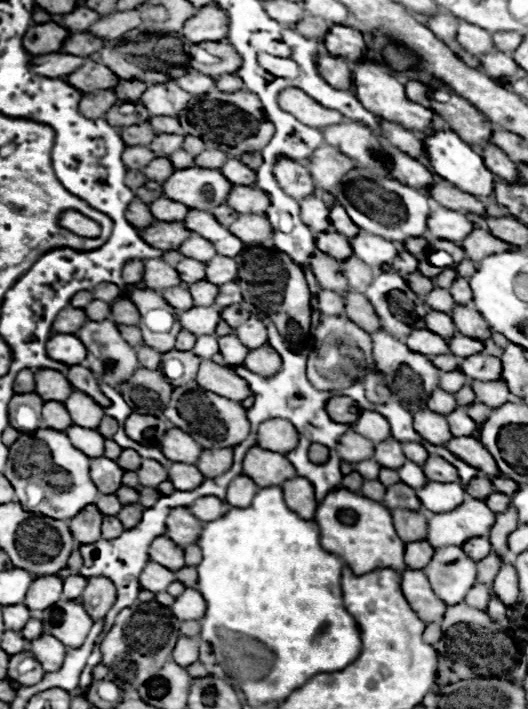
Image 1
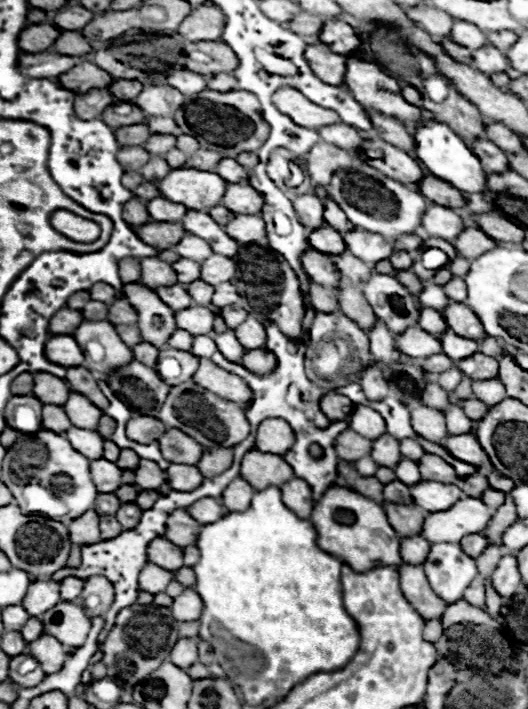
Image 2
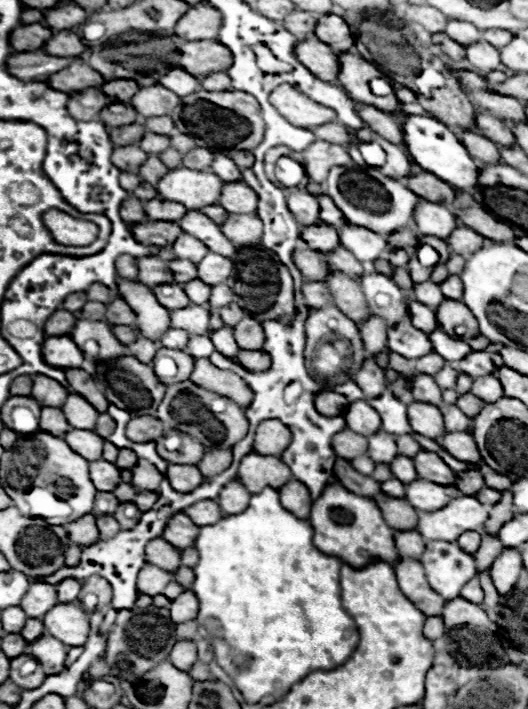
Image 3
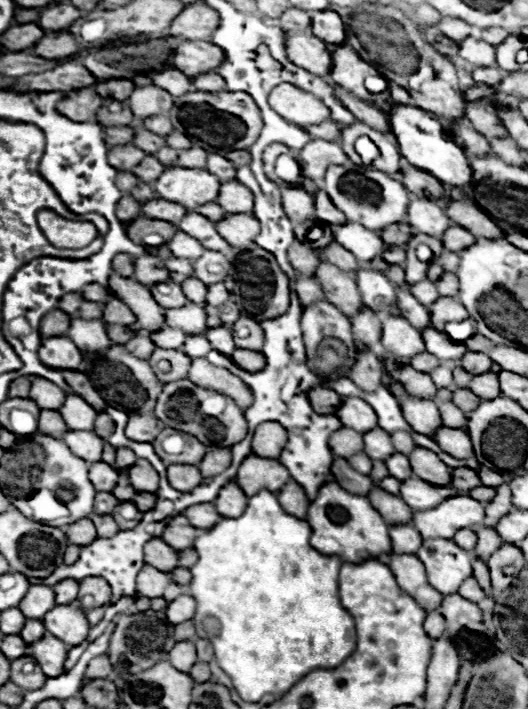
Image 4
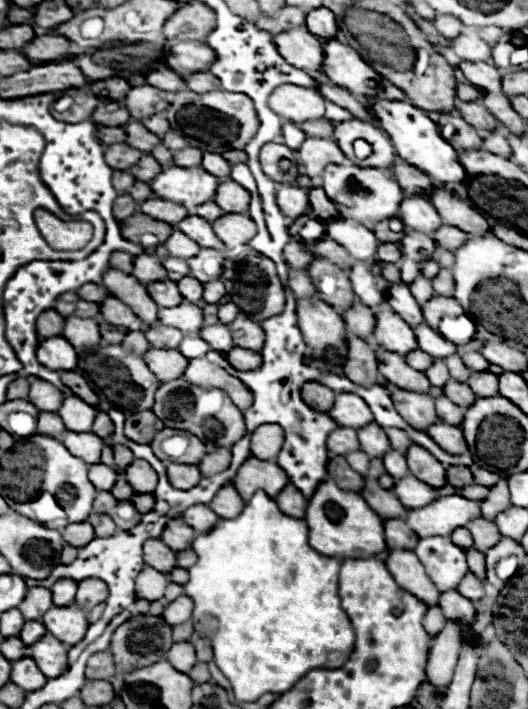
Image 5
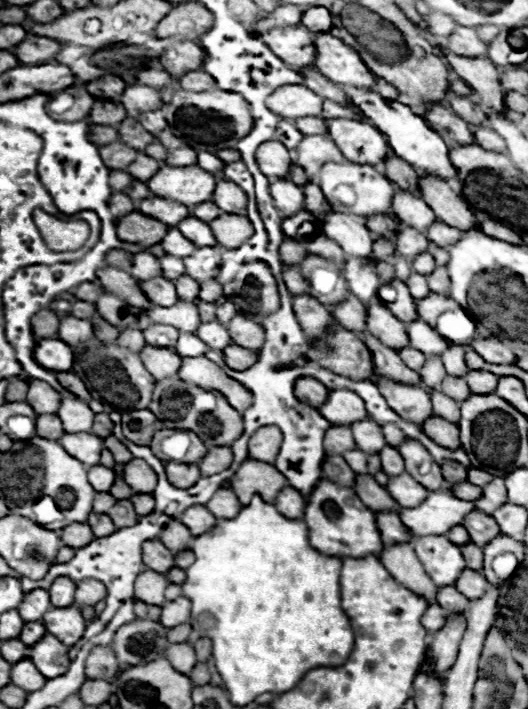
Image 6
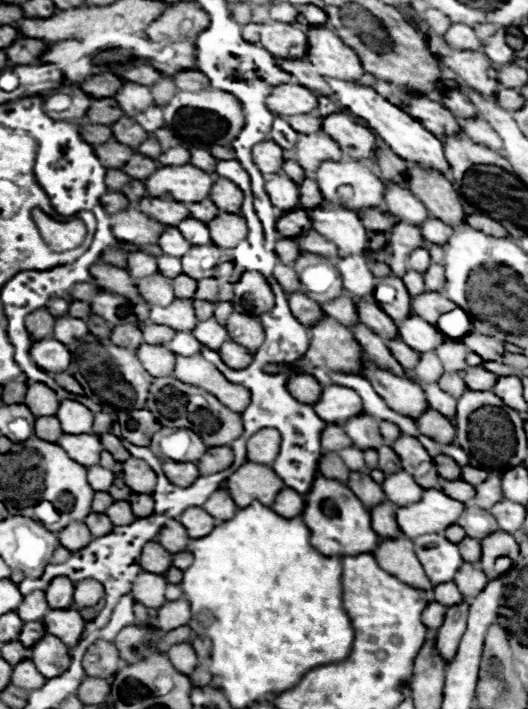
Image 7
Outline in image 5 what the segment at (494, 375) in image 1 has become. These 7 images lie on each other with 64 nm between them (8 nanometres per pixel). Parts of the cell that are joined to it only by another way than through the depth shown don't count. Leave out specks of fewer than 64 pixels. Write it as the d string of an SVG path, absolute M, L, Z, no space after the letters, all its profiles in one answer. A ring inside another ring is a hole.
M466 352L462 354L462 360L470 370L488 370L490 366L490 362L480 352Z

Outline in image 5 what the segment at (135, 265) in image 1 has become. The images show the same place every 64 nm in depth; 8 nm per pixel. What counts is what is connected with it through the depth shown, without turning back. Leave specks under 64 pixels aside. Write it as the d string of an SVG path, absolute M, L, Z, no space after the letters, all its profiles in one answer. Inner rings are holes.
M114 252L110 256L110 268L122 270L126 274L132 274L132 256L126 252Z

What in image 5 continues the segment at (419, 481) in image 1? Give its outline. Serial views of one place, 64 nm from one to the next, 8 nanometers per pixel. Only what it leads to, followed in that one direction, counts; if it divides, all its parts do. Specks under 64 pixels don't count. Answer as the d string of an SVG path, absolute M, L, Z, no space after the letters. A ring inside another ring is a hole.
M400 452L400 454L384 454L382 456L382 464L386 468L386 472L392 476L392 478L400 478L408 472L408 466L406 466L406 456Z

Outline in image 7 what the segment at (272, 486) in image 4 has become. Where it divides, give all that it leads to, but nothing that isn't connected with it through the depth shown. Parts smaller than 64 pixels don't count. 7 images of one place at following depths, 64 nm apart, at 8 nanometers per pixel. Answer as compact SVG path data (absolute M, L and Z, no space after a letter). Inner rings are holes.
M244 462L244 466L240 466L240 470L236 470L224 482L224 488L232 494L232 500L238 508L246 508L252 500L258 500L264 506L272 506L272 486L276 498L276 494L284 488L284 482L270 466L254 462Z

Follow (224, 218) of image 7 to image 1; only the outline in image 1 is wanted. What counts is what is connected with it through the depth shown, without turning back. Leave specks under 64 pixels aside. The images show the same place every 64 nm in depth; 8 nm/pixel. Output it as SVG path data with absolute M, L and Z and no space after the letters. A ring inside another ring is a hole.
M238 216L228 230L244 244L262 244L264 248L272 248L272 228L264 216Z

